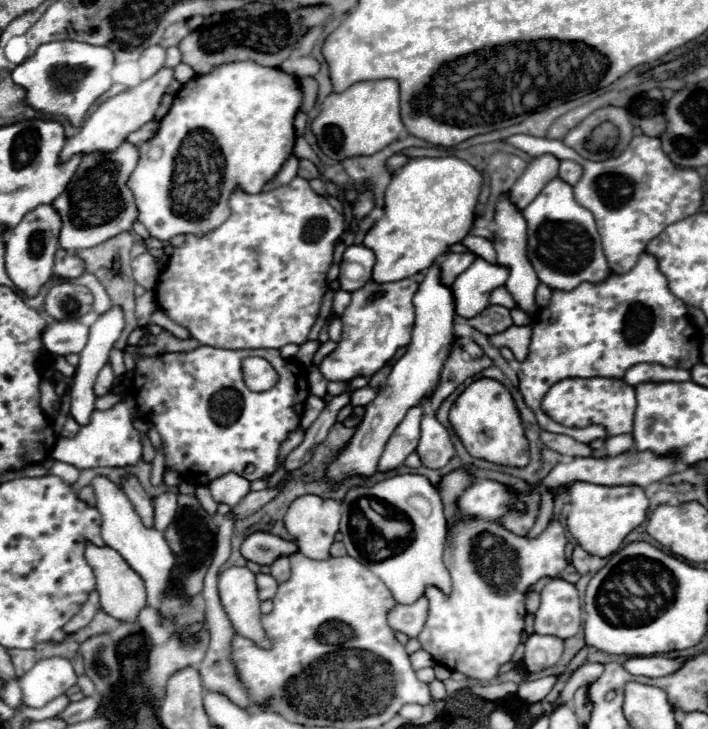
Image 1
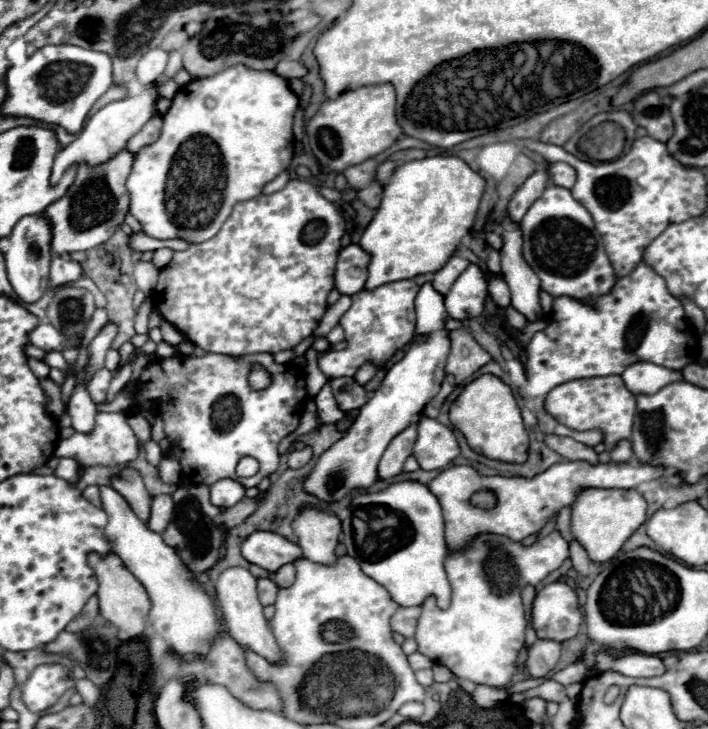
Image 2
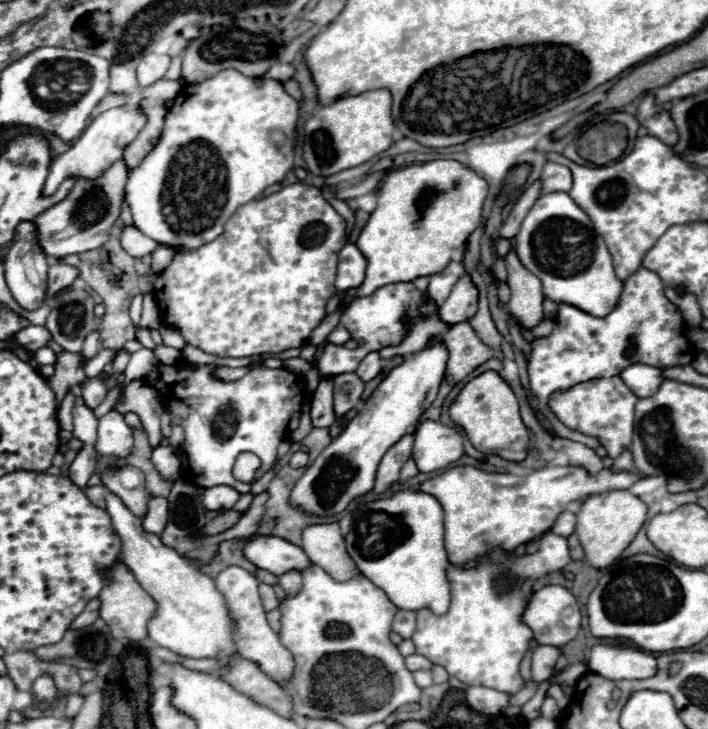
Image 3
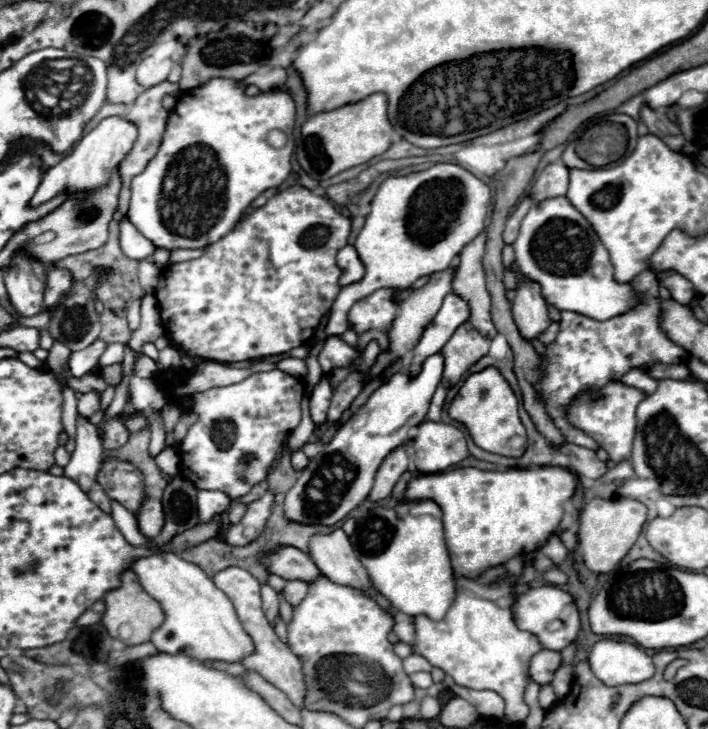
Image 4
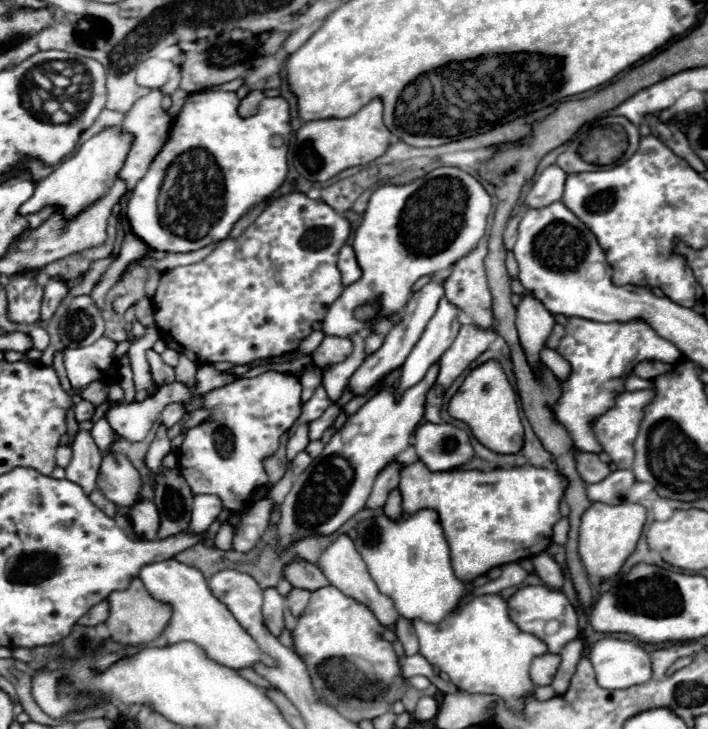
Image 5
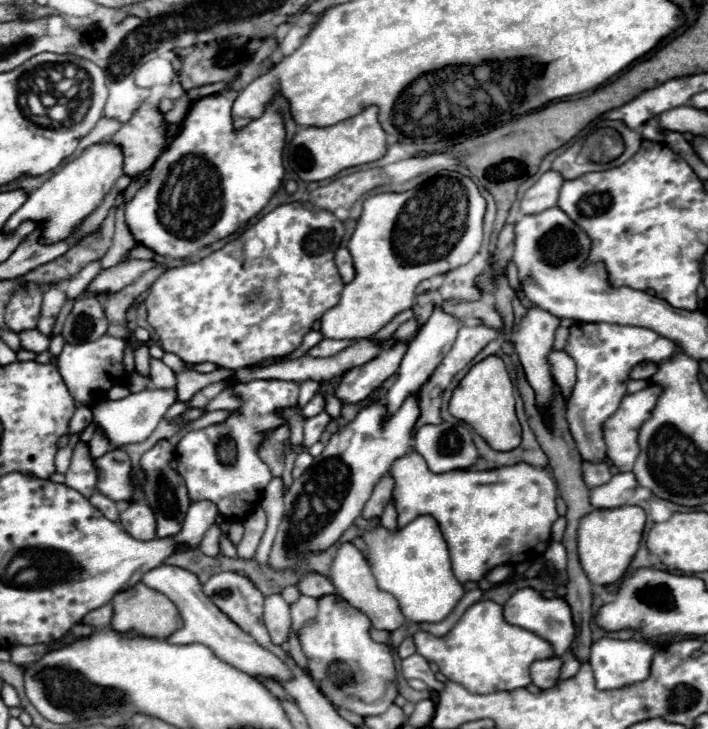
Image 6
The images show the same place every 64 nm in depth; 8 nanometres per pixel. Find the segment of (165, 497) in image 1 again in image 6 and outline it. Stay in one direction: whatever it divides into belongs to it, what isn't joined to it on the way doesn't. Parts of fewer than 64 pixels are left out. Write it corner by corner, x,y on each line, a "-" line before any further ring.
132,502
120,514
120,526
136,540
154,540
156,538
156,520
148,504

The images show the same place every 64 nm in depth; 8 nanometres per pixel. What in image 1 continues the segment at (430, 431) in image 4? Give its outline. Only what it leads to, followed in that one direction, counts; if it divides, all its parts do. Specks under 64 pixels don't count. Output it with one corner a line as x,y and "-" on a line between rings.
422,416
416,454
426,468
444,468
456,454
448,430
434,416

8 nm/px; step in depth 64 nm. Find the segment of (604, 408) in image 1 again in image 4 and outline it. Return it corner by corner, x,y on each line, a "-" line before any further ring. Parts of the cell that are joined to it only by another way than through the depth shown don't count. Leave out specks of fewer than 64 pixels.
612,382
600,390
600,396
596,400
594,394
578,398
570,406
570,422
576,428
582,428
588,436
592,436
600,444
600,448
608,452
612,462
624,462
632,456
632,440
636,434
636,408
644,398
644,392
628,388
622,382

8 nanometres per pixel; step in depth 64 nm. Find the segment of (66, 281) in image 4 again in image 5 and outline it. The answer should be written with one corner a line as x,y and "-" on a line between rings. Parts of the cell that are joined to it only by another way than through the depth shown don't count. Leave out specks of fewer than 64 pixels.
48,280
44,288
44,300
42,300
42,316
40,316
42,326
46,326
52,320
56,308
66,298
66,294
68,294
68,286
64,280

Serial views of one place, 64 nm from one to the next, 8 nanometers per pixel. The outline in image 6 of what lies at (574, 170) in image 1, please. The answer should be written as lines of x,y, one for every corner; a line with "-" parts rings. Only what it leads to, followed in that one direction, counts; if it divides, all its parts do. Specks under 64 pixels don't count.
546,172
540,176
540,180
526,190
524,198
520,200
522,214
540,214
548,208
552,208
558,200
558,192
562,186
562,178
558,172

